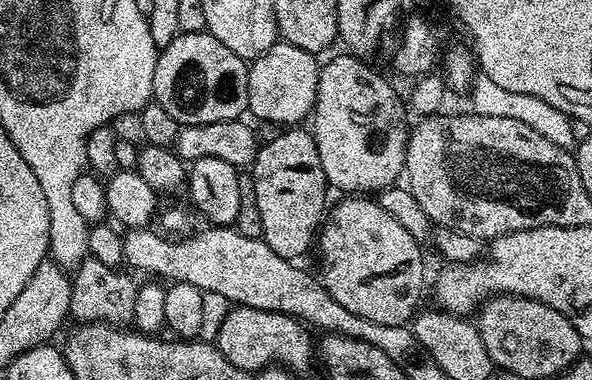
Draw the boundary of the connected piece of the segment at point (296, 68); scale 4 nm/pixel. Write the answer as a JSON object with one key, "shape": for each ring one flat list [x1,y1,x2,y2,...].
{"shape":[[278,41,271,45,263,54,257,56,248,64,249,84,247,93,249,94,248,110,253,111,254,120,265,120,268,123,278,125,301,125,310,118,313,107,317,104,317,72,319,70,319,59,314,52,304,51,295,45,284,41]]}

